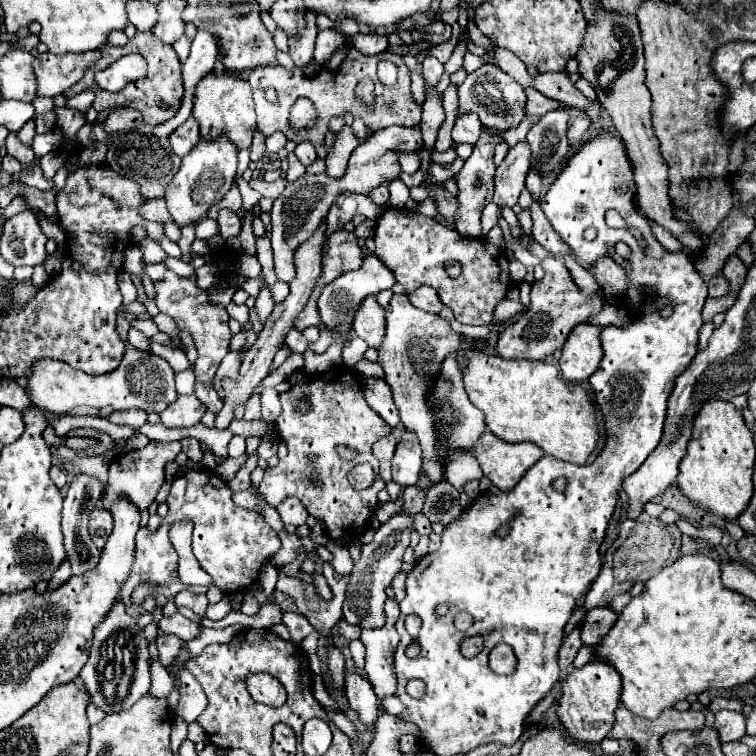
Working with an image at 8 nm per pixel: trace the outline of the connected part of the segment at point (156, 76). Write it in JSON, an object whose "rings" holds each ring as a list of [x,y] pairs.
{"rings":[[[137,31],[135,41],[127,41],[127,45],[123,45],[123,47],[115,47],[111,43],[105,43],[99,49],[101,49],[101,61],[95,61],[89,67],[91,71],[101,71],[101,69],[109,67],[113,61],[117,61],[123,55],[139,53],[147,61],[147,73],[145,73],[145,77],[125,85],[125,93],[123,91],[109,93],[109,91],[99,89],[97,83],[93,83],[89,89],[95,91],[95,101],[91,105],[95,111],[99,111],[99,113],[103,109],[113,111],[113,109],[117,109],[117,107],[121,107],[125,103],[125,107],[137,109],[143,115],[143,123],[149,123],[149,125],[165,123],[165,121],[169,121],[169,117],[173,117],[173,113],[177,113],[177,109],[181,107],[181,97],[183,97],[183,81],[181,81],[181,63],[179,63],[179,57],[177,57],[177,53],[175,53],[175,49],[171,45],[165,45],[165,43],[157,41],[157,37],[153,37],[151,31],[149,33]]]}

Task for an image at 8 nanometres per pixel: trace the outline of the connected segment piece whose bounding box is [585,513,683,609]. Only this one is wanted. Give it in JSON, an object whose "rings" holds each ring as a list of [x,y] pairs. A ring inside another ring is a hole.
{"rings":[[[643,513],[637,521],[621,521],[617,537],[611,543],[603,543],[603,567],[585,597],[585,609],[609,605],[615,595],[629,591],[637,581],[649,581],[649,577],[673,565],[679,557],[681,537],[683,533],[677,525],[667,525],[657,517],[649,517],[647,513]]]}

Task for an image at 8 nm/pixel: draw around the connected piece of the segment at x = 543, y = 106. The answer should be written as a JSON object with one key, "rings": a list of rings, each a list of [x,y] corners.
{"rings":[[[525,89],[525,91],[527,91],[527,115],[545,115],[559,107],[557,101],[537,93],[535,89]]]}

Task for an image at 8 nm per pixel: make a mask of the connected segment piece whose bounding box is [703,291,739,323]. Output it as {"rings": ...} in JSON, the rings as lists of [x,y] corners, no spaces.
{"rings":[[[731,291],[727,297],[721,297],[721,299],[707,299],[705,301],[705,307],[703,307],[703,321],[705,323],[709,323],[709,321],[713,321],[713,317],[717,315],[717,313],[721,313],[721,311],[727,311],[733,303],[735,303],[735,299],[739,291]]]}

